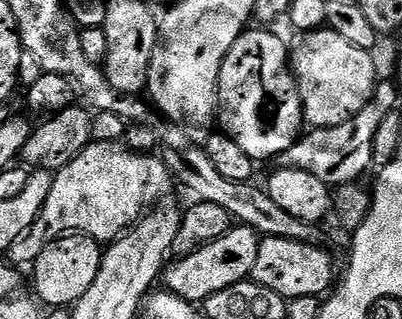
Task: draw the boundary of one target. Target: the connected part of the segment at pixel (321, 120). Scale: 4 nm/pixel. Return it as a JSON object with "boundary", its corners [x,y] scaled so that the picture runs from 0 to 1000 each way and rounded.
{"boundary":[[[811,85],[761,107],[736,154],[719,166],[724,226],[744,270],[744,304],[754,317],[754,376],[774,404],[838,398],[878,361],[896,354],[933,292],[933,191],[915,157],[858,135],[848,110]]]}

